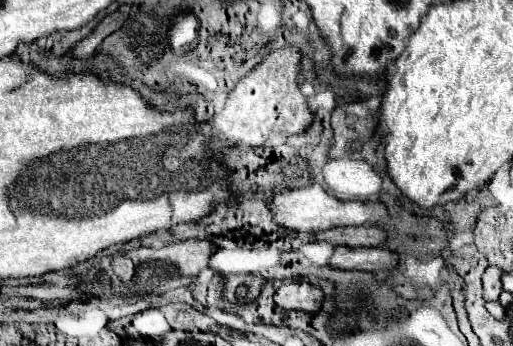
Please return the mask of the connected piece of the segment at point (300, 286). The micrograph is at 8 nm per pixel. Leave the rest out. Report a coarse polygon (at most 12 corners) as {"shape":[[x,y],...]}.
{"shape":[[287,282],[275,292],[285,310],[315,314],[323,304],[321,286]]}

